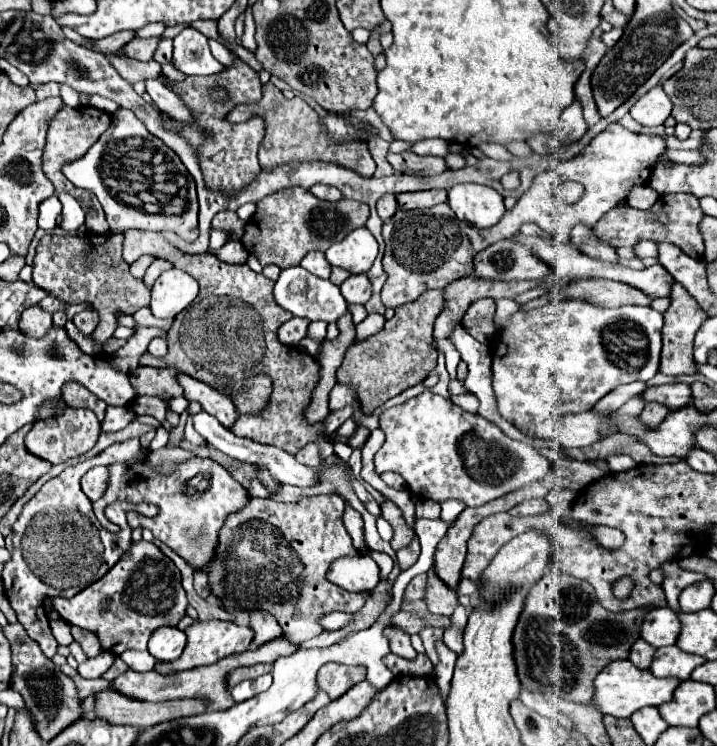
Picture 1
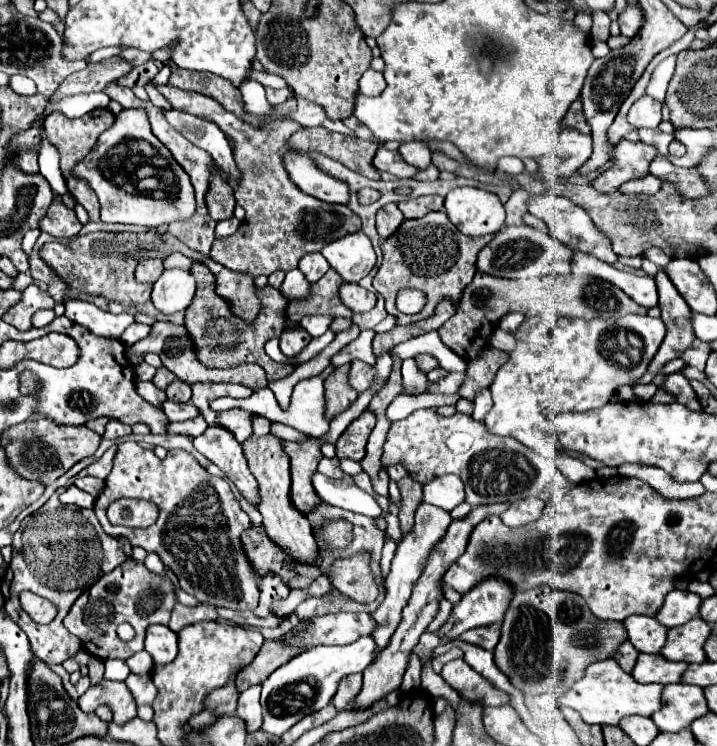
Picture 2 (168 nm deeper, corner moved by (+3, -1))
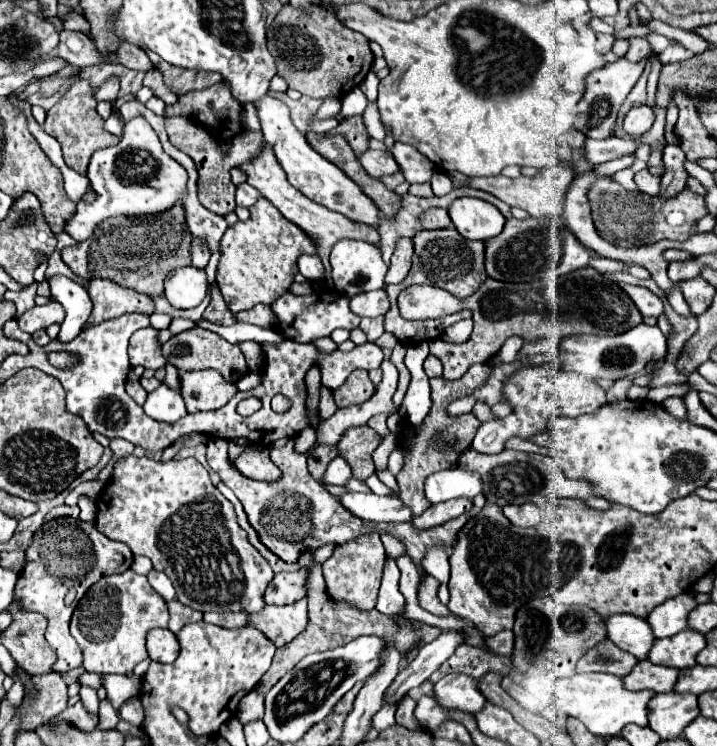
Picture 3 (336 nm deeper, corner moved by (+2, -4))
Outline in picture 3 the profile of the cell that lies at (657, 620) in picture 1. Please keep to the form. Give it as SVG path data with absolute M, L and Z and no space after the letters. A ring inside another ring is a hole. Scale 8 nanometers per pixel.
M619 613L619 615L605 619L605 625L607 625L609 639L617 647L635 655L637 659L647 659L647 655L655 643L655 635L653 635L651 625L645 619L639 619L629 613L625 613L625 615Z

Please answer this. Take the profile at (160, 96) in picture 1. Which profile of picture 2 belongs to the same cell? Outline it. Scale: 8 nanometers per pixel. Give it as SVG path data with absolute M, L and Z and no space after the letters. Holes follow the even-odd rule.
M168 110L168 112L164 112L164 116L186 140L190 140L194 146L206 150L214 158L216 166L222 168L226 174L230 174L232 182L238 182L240 172L236 168L232 150L228 146L224 132L214 122L196 118L194 114L188 114L182 110Z

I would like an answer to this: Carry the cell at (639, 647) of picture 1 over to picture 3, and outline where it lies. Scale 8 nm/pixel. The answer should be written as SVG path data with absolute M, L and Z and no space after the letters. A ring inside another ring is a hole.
M603 641L595 649L589 649L581 661L577 663L577 673L589 673L589 671L603 671L613 673L617 677L625 677L633 667L637 659L631 653L625 653L613 641Z

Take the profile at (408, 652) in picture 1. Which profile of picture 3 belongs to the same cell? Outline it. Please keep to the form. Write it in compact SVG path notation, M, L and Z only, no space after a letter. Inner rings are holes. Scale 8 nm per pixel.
M405 695L401 699L401 703L399 703L399 707L397 707L397 715L395 715L397 723L399 725L405 725L407 729L421 729L421 725L415 719L413 711L415 711L415 701L411 699L411 695Z

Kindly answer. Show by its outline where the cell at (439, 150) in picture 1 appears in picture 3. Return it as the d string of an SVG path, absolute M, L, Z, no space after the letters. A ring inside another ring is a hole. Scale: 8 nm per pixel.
M413 145L393 147L391 153L393 153L395 161L399 163L407 183L425 183L437 171L427 157L423 157L417 149L413 149Z

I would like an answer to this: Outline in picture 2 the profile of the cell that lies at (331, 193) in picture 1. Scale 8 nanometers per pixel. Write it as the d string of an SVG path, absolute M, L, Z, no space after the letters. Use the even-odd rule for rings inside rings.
M286 148L284 164L290 174L290 180L304 194L330 204L348 204L348 184L326 174L308 155Z

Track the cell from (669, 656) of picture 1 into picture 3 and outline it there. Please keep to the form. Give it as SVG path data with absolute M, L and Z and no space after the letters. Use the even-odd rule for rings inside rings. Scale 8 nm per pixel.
M645 659L645 661L639 661L623 681L625 681L625 687L631 691L651 689L655 693L669 693L673 691L677 677L679 677L677 669L655 665Z

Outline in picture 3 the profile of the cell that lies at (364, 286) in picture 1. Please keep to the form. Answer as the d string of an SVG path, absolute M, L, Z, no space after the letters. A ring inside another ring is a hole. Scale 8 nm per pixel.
M383 289L369 291L369 293L359 293L359 295L349 299L349 307L359 317L379 317L379 315L385 315L387 309L389 309L387 293Z

